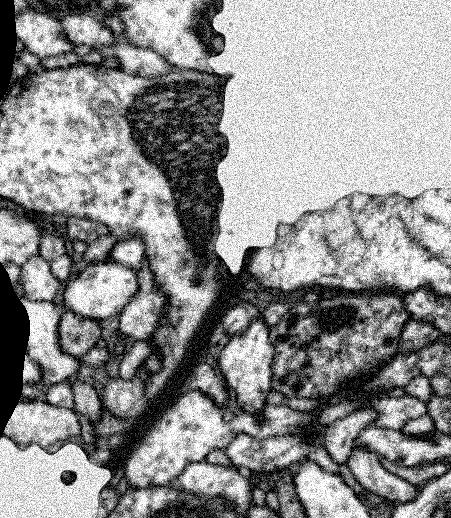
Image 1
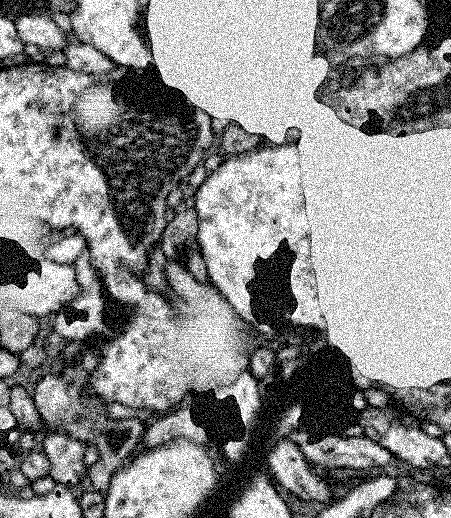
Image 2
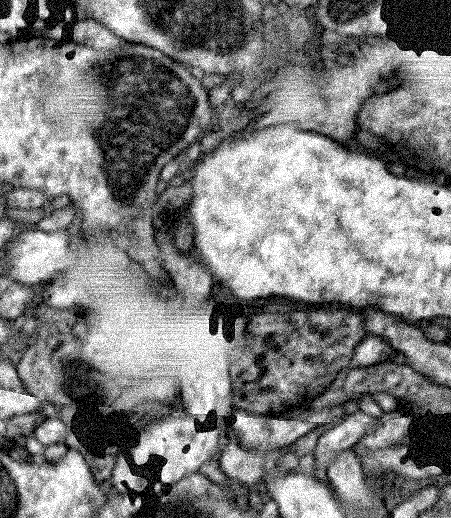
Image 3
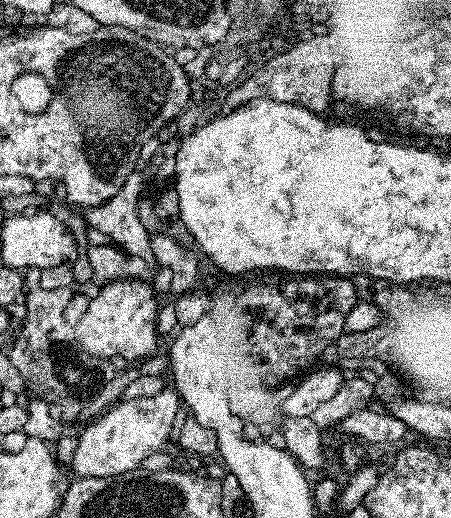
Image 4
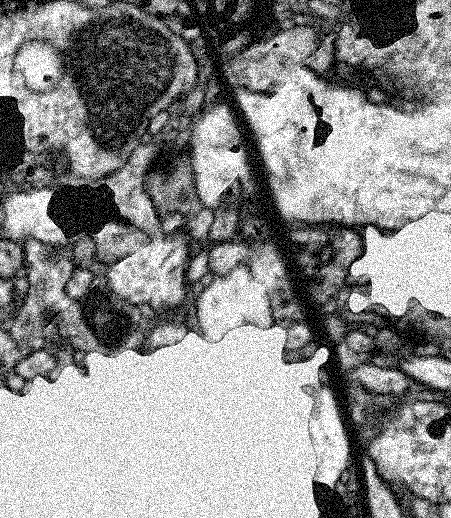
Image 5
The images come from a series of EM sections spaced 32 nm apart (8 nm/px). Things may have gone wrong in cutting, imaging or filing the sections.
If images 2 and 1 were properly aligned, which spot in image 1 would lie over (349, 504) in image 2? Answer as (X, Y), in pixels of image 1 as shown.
(425, 497)

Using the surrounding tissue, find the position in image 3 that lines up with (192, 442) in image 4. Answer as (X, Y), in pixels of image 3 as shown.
(233, 466)

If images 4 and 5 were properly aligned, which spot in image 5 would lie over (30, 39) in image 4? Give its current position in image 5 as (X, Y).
(38, 13)

